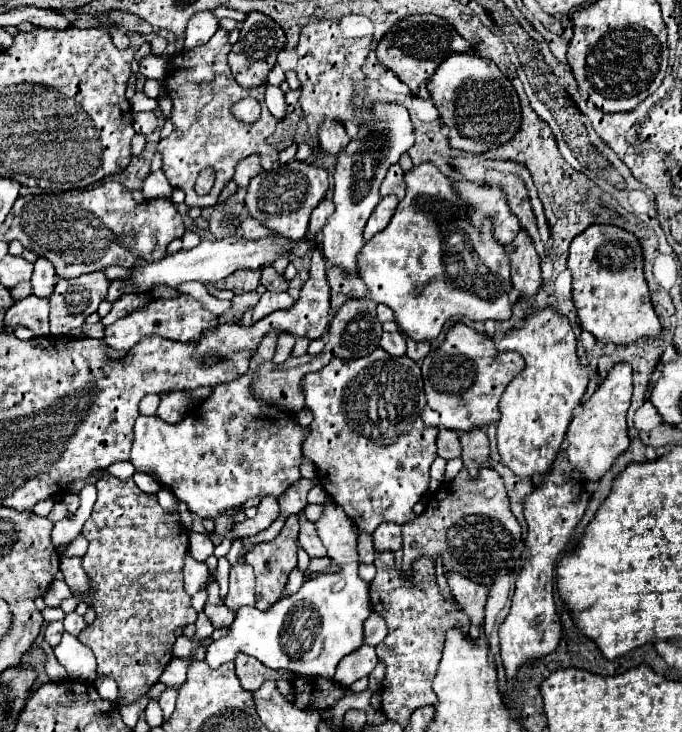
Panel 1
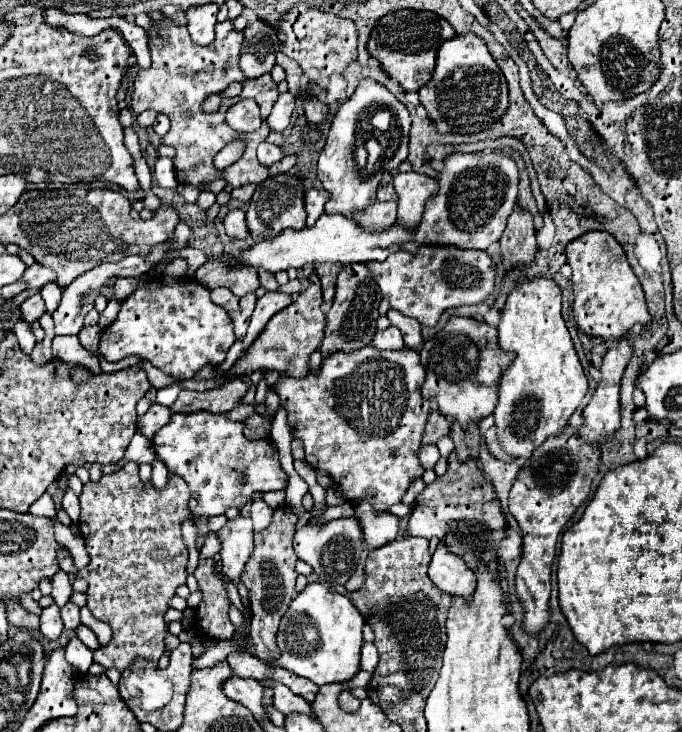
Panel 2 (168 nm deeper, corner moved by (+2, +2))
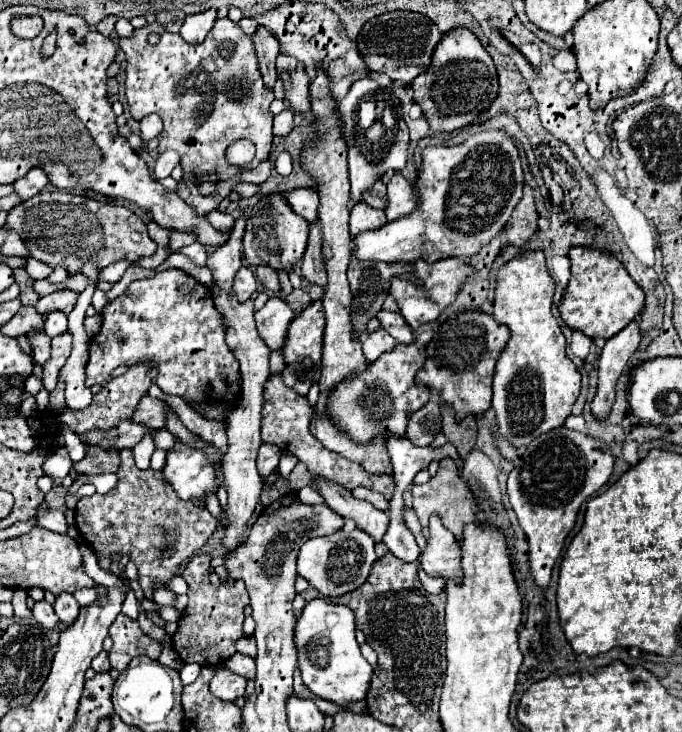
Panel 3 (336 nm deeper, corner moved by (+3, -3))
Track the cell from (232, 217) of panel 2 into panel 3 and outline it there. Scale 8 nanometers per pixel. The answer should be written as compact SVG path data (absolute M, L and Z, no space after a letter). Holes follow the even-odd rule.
M218 209L210 211L210 213L206 215L206 219L210 221L210 225L212 225L214 229L220 229L220 231L228 231L228 229L232 229L232 225L234 225L232 215L228 215L228 213L220 213Z

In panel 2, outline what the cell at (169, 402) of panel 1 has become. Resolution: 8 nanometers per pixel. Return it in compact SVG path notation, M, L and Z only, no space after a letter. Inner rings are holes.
M151 404L151 408L147 410L147 414L137 420L137 426L151 440L153 432L157 432L159 428L163 428L171 420L171 416L173 416L171 408L161 406L161 404Z

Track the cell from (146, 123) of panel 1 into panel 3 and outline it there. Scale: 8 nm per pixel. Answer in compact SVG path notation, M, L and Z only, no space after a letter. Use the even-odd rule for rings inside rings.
M148 115L148 117L144 117L142 121L140 121L140 137L142 137L142 141L144 143L148 143L150 139L154 139L154 137L158 137L160 135L160 129L162 129L162 121L160 121L160 117L156 117L156 115Z

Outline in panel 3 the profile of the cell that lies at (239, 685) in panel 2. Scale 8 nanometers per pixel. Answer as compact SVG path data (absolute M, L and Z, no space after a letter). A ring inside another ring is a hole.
M226 667L216 669L212 681L210 681L212 695L220 697L222 701L234 701L236 697L242 697L246 693L246 679L232 673Z

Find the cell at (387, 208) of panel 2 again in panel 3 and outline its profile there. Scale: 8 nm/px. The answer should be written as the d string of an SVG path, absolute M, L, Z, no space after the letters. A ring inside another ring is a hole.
M356 203L350 211L350 235L356 237L362 231L372 231L372 229L380 229L386 225L386 217L384 211L380 209L372 209L366 203Z

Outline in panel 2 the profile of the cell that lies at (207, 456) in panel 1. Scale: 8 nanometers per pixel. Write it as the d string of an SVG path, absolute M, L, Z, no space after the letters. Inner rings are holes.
M193 412L173 414L169 424L153 436L153 448L159 460L171 474L181 476L191 490L189 510L193 516L217 516L227 508L243 508L255 492L285 490L289 484L287 472L281 468L279 452L273 440L249 440L243 434L245 426L233 422L225 412Z

